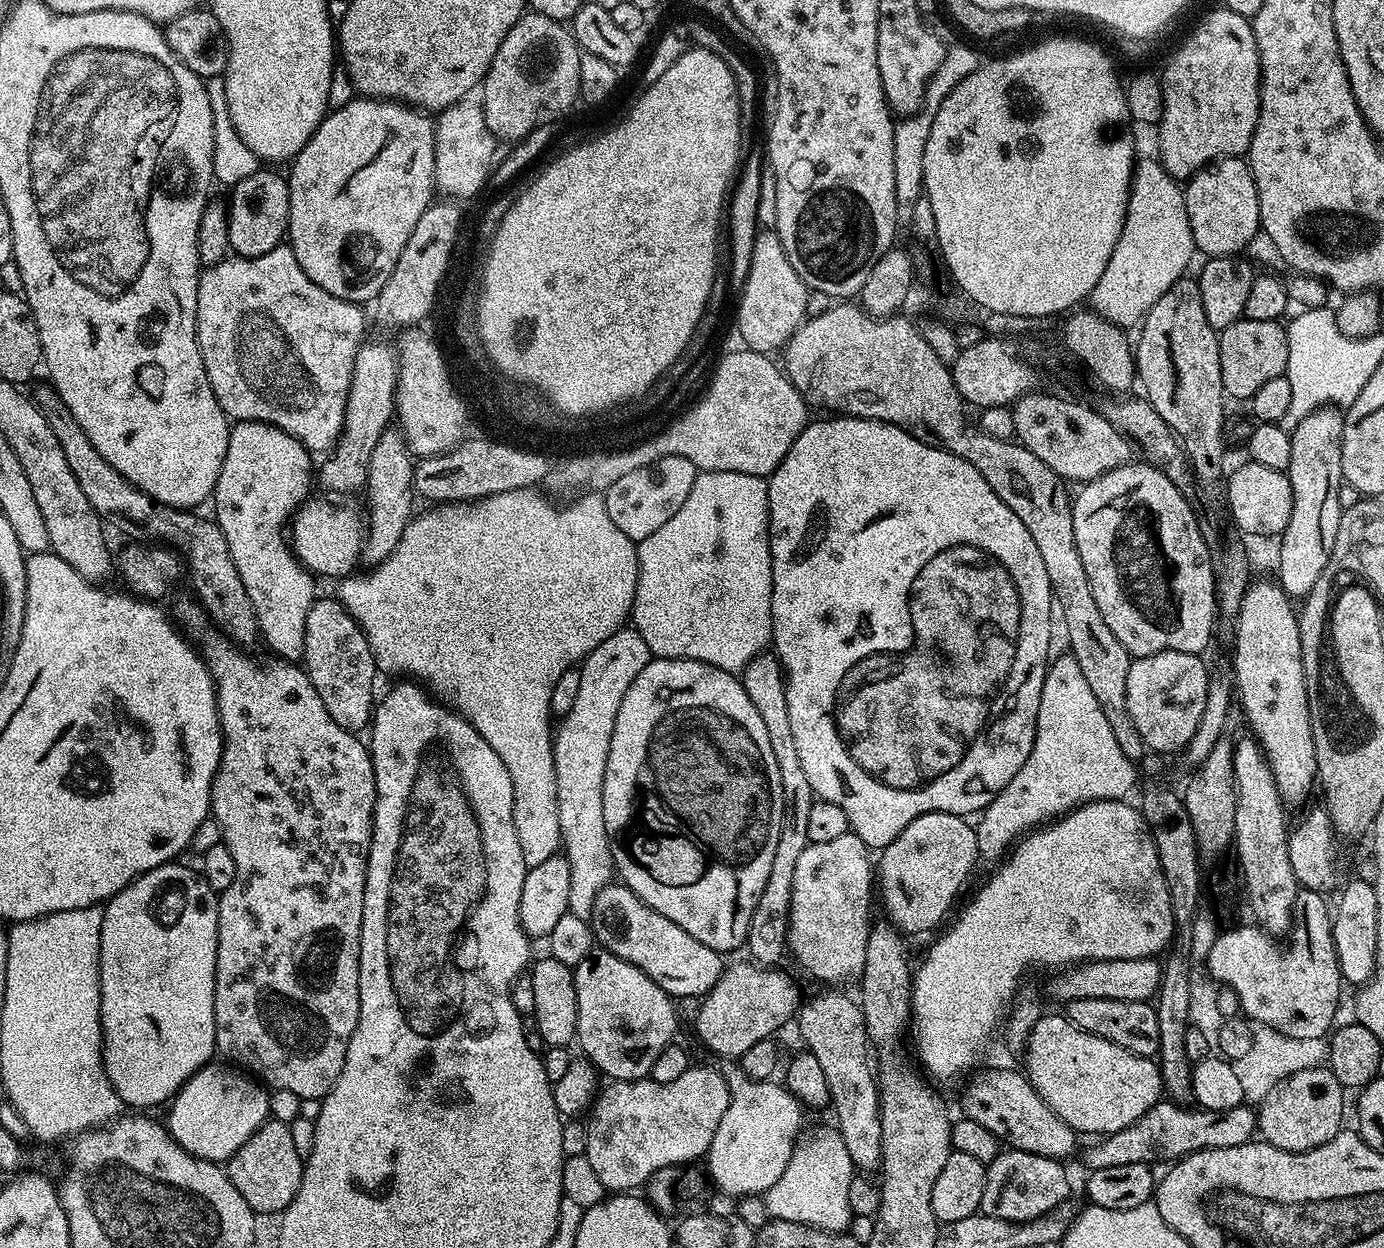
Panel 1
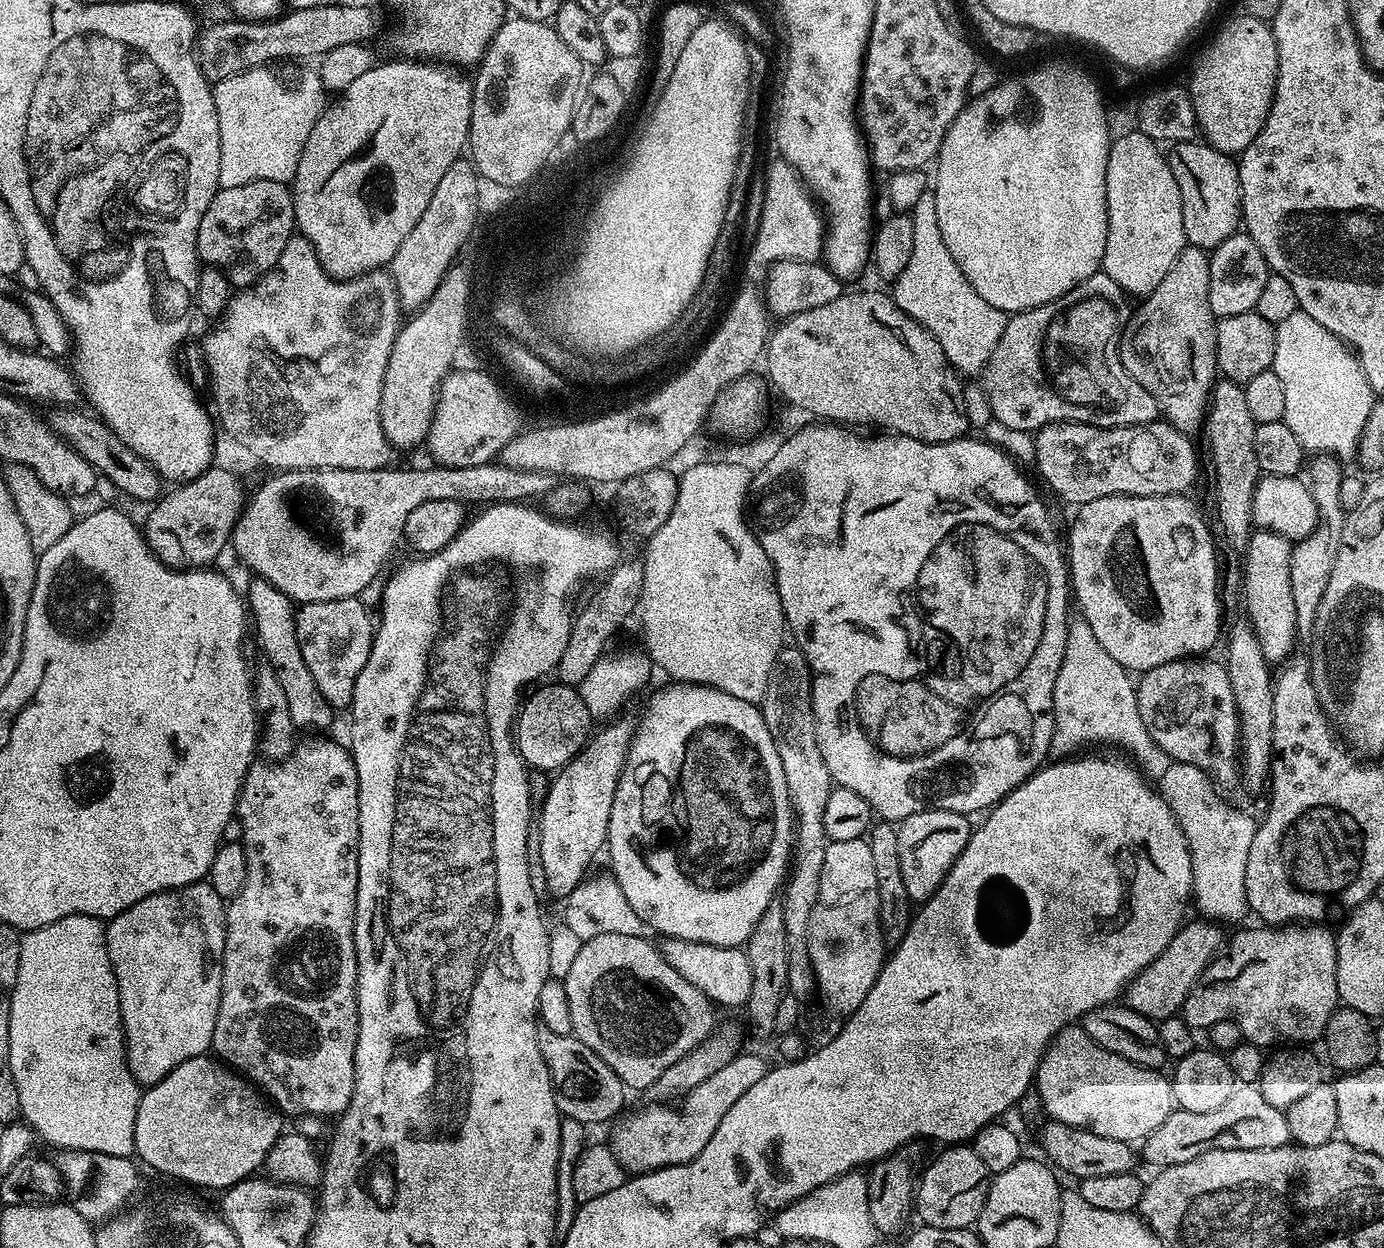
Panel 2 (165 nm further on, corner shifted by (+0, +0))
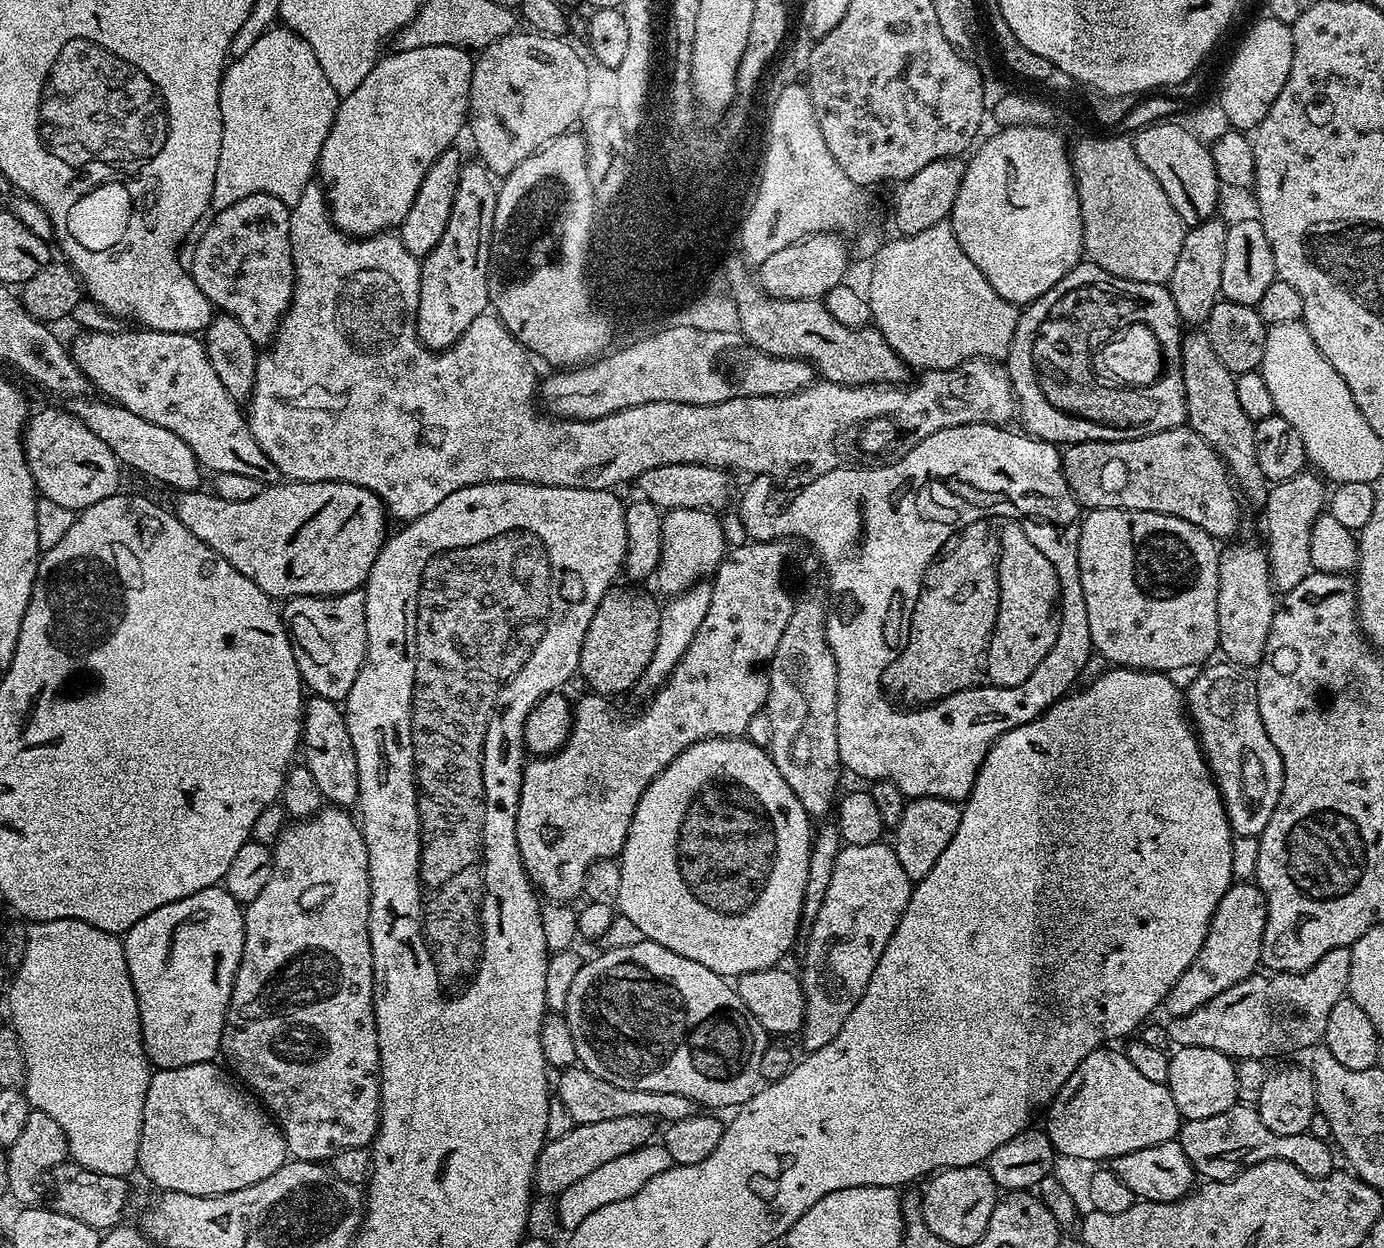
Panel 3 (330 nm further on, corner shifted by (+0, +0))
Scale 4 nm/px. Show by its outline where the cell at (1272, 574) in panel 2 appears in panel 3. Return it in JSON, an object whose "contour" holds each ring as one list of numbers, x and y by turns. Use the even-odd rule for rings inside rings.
{"contour":[[1305,470,1294,474,1294,478,1286,478,1282,482,1272,484,1268,489,1268,497,1262,509,1264,528,1268,531,1268,574,1272,577,1272,586,1277,593,1283,594,1294,590,1302,578,1313,571,1310,562,1310,538,1314,522,1325,511,1325,481,1315,471]]}

